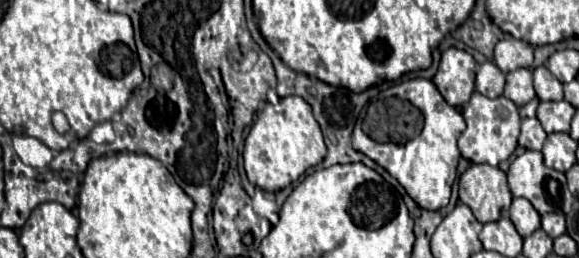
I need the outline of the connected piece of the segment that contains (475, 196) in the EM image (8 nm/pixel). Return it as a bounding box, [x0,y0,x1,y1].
[459,163,511,223]

